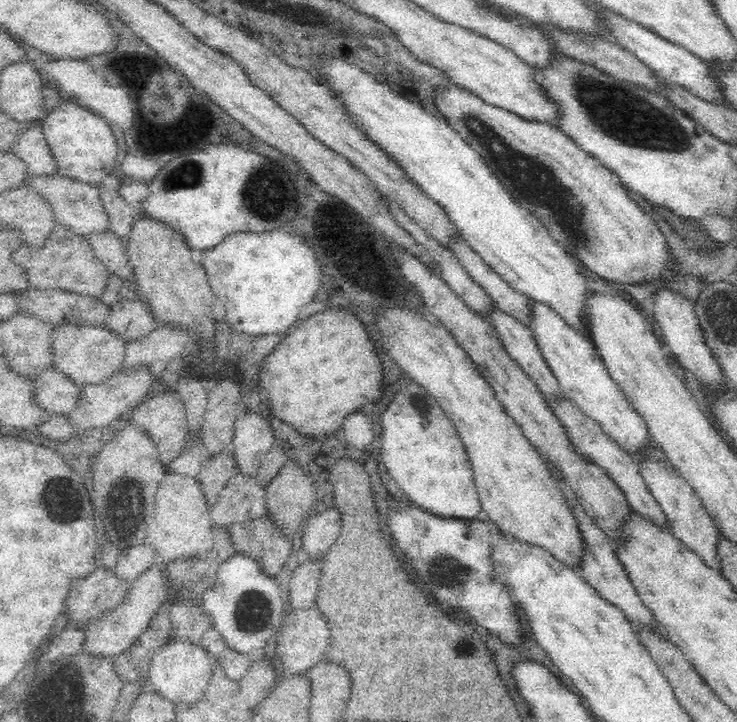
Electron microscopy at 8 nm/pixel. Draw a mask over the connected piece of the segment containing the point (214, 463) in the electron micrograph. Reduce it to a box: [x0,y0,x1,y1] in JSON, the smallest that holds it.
[196,453,233,508]

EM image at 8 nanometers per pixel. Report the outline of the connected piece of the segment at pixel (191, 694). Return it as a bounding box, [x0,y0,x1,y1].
[148,640,216,704]

